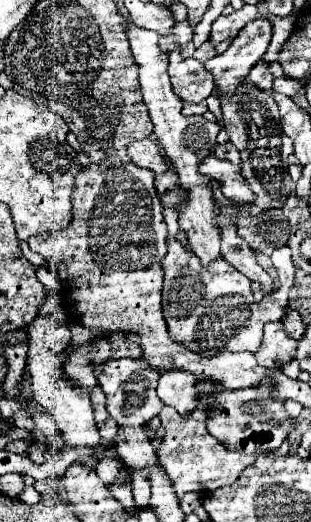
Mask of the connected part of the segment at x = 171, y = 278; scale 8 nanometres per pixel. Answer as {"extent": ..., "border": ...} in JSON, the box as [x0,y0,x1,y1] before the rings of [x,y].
{"extent":[163,209,295,353],"border":[[[165,209],[163,211],[169,235],[167,235],[167,253],[163,257],[163,315],[169,333],[173,339],[181,341],[191,351],[217,351],[217,349],[229,349],[229,351],[251,351],[255,353],[261,337],[263,337],[263,325],[269,321],[281,321],[283,309],[287,305],[289,289],[293,287],[295,267],[291,263],[291,249],[289,245],[276,248],[271,260],[278,273],[279,287],[277,291],[255,303],[249,291],[249,279],[229,267],[227,263],[217,263],[215,267],[201,267],[199,259],[177,241],[179,223],[177,223],[177,211]]]}

